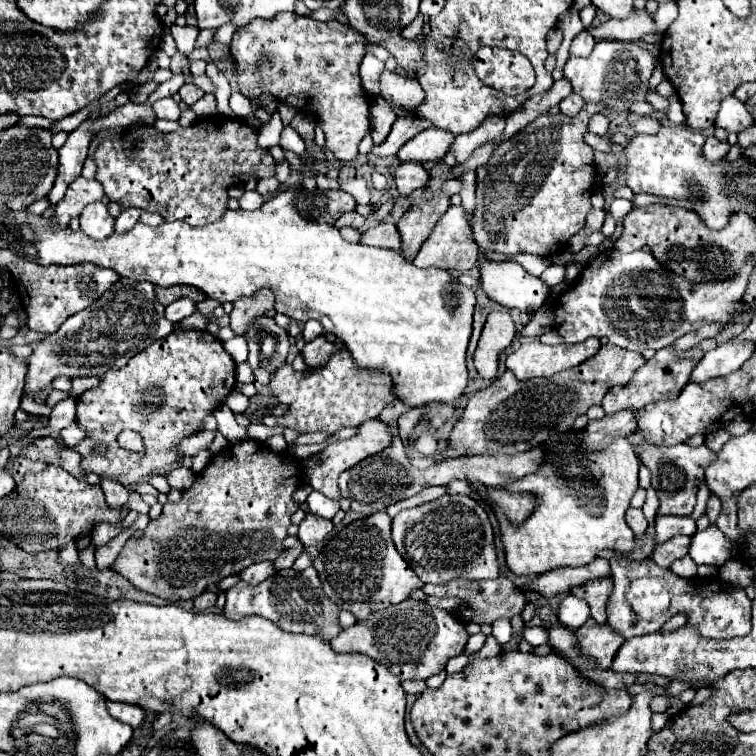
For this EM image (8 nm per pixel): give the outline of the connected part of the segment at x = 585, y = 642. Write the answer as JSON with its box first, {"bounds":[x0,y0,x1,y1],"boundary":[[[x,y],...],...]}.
{"bounds":[576,618,624,668],"boundary":[[[592,618],[576,630],[576,638],[582,654],[596,662],[600,668],[610,668],[616,652],[624,644],[624,636],[616,636],[608,624],[596,624]]]}

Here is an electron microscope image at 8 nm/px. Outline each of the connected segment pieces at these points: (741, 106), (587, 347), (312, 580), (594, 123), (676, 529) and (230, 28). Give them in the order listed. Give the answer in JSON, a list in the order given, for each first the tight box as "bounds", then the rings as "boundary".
[{"bounds":[716,94,752,132],"boundary":[[[734,94],[726,96],[720,102],[720,110],[716,116],[716,126],[724,128],[726,132],[742,132],[744,128],[752,126],[752,114],[746,110],[746,104],[742,100],[738,100]]]},{"bounds":[506,338,600,380],"boundary":[[[588,338],[580,344],[558,344],[548,346],[542,342],[526,342],[506,358],[506,368],[512,370],[520,380],[536,376],[552,376],[560,370],[582,364],[600,350],[598,338]]]},{"bounds":[224,566,340,640],"boundary":[[[314,566],[302,572],[296,572],[294,568],[280,570],[256,586],[238,582],[236,586],[226,590],[226,606],[224,606],[224,616],[230,620],[238,620],[246,614],[260,614],[276,622],[276,626],[280,626],[282,630],[316,634],[324,640],[332,640],[340,632],[340,626],[336,622],[338,612],[340,612],[340,606],[334,604],[324,594]]]},{"bounds":[588,112,610,136],"boundary":[[[598,112],[596,116],[592,116],[592,120],[588,124],[588,130],[594,132],[594,134],[598,134],[598,136],[604,136],[608,132],[608,124],[610,124],[608,116],[602,114],[602,112]]]},{"bounds":[656,516,696,542],"boundary":[[[656,516],[656,542],[666,542],[678,534],[694,536],[696,520],[690,516]]]},{"bounds":[216,22,238,44],"boundary":[[[228,22],[228,24],[224,24],[224,26],[220,26],[218,28],[218,32],[216,32],[216,42],[222,42],[222,44],[230,44],[232,42],[232,36],[236,34],[236,30],[238,30],[238,26],[234,24],[234,22]]]}]

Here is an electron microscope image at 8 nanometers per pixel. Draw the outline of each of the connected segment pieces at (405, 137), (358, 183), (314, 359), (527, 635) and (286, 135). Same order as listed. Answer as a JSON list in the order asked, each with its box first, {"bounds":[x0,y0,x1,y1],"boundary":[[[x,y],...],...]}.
[{"bounds":[380,116,432,156],"boundary":[[[402,116],[394,122],[386,142],[380,146],[384,148],[384,152],[380,156],[396,156],[396,152],[410,140],[414,138],[418,132],[430,128],[432,124],[428,120],[420,120],[420,118],[412,118],[412,116]]]},{"bounds":[340,178,370,204],"boundary":[[[346,178],[346,180],[340,180],[340,188],[348,194],[352,194],[356,198],[358,204],[368,204],[370,202],[370,186],[366,180],[362,178]]]},{"bounds":[302,336,336,366],"boundary":[[[318,336],[310,342],[306,342],[306,346],[302,350],[302,358],[308,366],[320,366],[320,364],[326,364],[334,352],[336,352],[336,344],[328,342],[324,336]]]},{"bounds":[524,626,548,646],"boundary":[[[526,626],[524,628],[524,640],[532,646],[542,646],[548,642],[546,628],[544,626]]]},{"bounds":[280,126,306,154],"boundary":[[[286,126],[286,128],[282,130],[280,148],[284,148],[284,150],[294,150],[296,154],[304,154],[304,152],[306,152],[304,140],[300,138],[300,134],[298,134],[292,126]]]}]

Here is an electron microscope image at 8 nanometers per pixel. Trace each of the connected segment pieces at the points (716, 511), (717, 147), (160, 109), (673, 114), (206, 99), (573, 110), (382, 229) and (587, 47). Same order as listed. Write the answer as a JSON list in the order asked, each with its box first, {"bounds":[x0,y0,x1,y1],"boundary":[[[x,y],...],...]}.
[{"bounds":[706,495,722,524],"boundary":[[[711,495],[706,506],[706,514],[709,518],[710,524],[714,524],[716,522],[721,511],[722,507],[720,499],[715,495]]]},{"bounds":[704,136,730,162],"boundary":[[[710,136],[706,140],[706,144],[704,144],[704,156],[708,160],[712,160],[712,162],[724,158],[728,154],[728,150],[730,150],[730,142],[728,140],[718,140],[714,136]]]},{"bounds":[153,98,180,122],"boundary":[[[163,98],[153,104],[153,110],[158,119],[177,122],[180,120],[180,108],[172,98]]]},{"bounds":[666,92,684,124],"boundary":[[[672,92],[672,94],[668,96],[668,112],[666,112],[666,116],[668,116],[668,120],[670,120],[672,124],[684,124],[682,104],[680,104],[676,92]]]},{"bounds":[190,94,216,116],"boundary":[[[204,94],[204,96],[202,96],[196,104],[192,104],[190,108],[196,112],[196,116],[208,114],[208,112],[216,112],[216,100],[214,100],[212,94]]]},{"bounds":[560,94,584,116],"boundary":[[[570,94],[568,98],[564,98],[564,102],[560,104],[560,112],[566,116],[576,116],[584,106],[584,100],[580,100],[580,96]]]},{"bounds":[360,222,400,250],"boundary":[[[380,222],[380,224],[372,226],[372,228],[368,228],[366,232],[362,232],[360,244],[398,250],[400,248],[400,234],[398,234],[396,224],[392,224],[392,222]]]},{"bounds":[570,30,594,56],"boundary":[[[582,30],[574,40],[572,40],[572,46],[570,46],[570,56],[588,56],[592,50],[594,50],[594,36],[588,32],[588,30]]]}]

